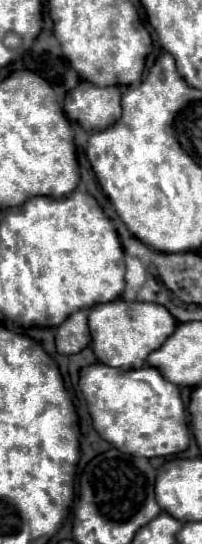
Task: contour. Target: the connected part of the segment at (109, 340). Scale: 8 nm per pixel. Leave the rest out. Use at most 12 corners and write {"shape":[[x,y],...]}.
{"shape":[[114,300],[88,310],[94,354],[142,368],[176,318],[154,302]]}

